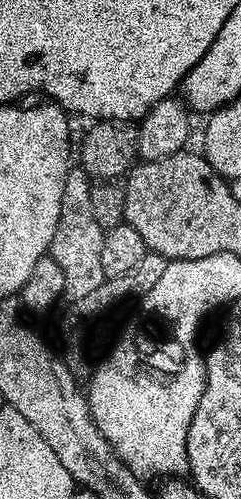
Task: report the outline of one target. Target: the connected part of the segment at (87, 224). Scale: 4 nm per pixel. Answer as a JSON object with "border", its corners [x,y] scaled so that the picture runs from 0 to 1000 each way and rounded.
{"border":[[[332,335],[295,337],[266,359],[266,391],[249,399],[249,447],[232,447],[232,471],[216,471],[203,513],[266,551],[266,587],[295,605],[382,591],[440,561],[432,533],[415,529],[415,495],[432,461],[382,433],[373,375],[382,363]]]}

